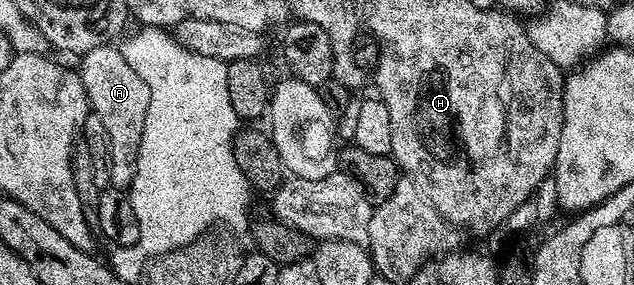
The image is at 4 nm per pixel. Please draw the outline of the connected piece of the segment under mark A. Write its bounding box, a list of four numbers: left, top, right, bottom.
[80,43,150,189]

